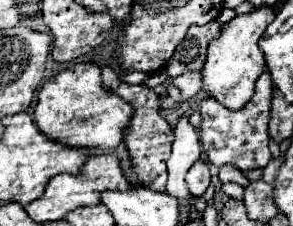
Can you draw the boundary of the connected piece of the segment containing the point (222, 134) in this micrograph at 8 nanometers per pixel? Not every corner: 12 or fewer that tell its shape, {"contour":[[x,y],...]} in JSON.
{"contour":[[271,74],[241,110],[203,98],[201,144],[211,164],[265,168]]}

